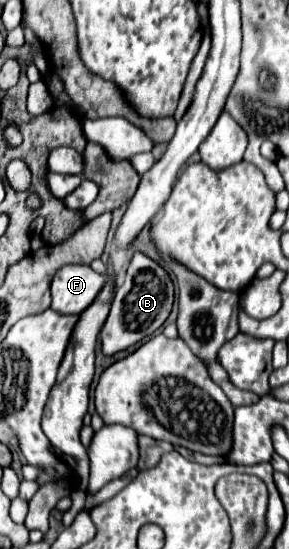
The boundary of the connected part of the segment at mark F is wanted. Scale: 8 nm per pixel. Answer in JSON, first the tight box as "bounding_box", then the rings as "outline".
{"bounding_box":[51,265,105,315],"outline":[[[65,265],[55,273],[51,281],[51,297],[53,297],[51,309],[63,315],[71,315],[71,313],[79,315],[93,303],[93,299],[99,295],[103,285],[105,285],[105,275],[95,273],[89,265]]]}

